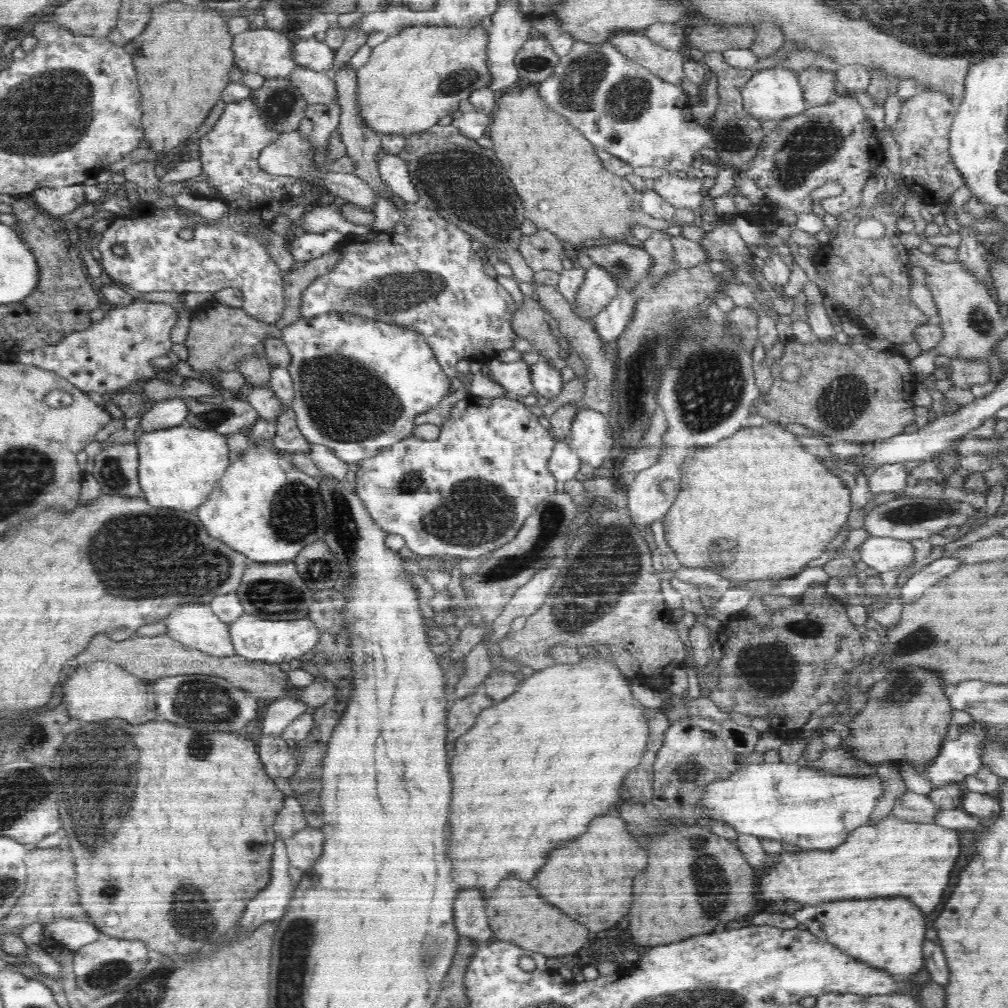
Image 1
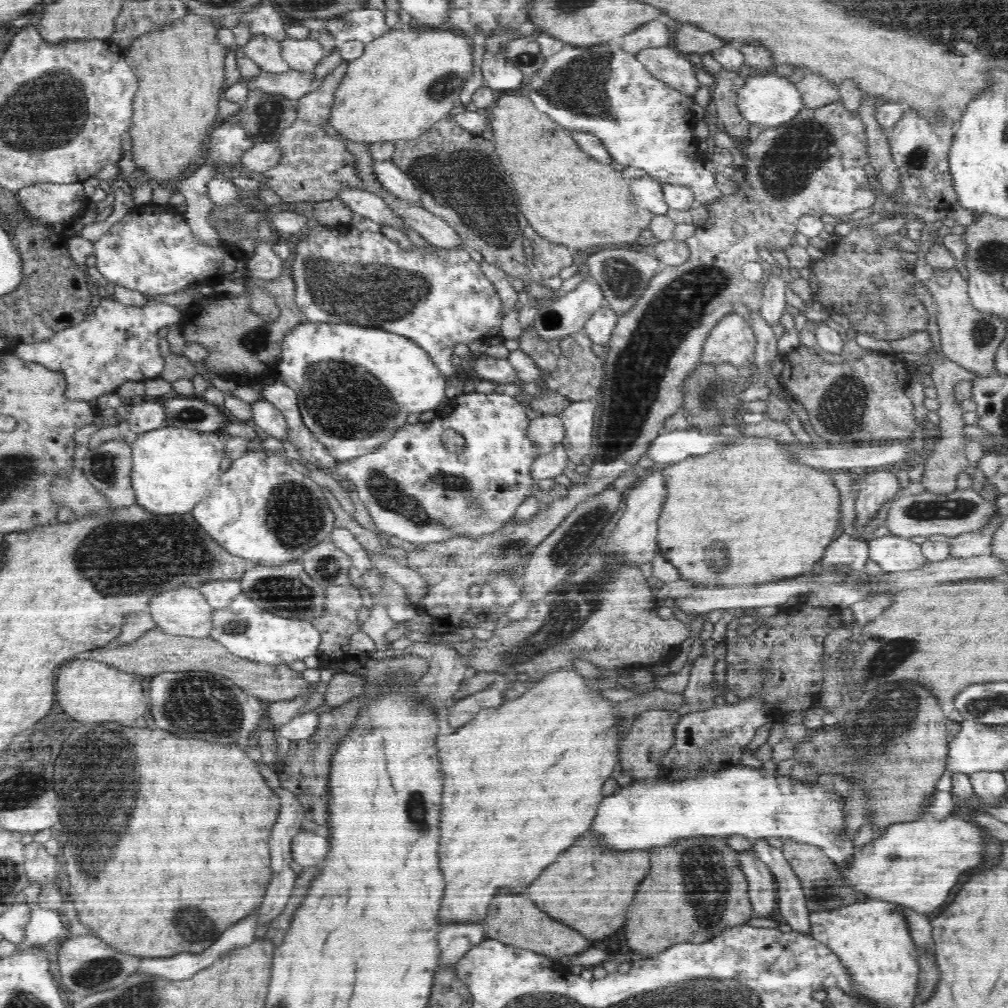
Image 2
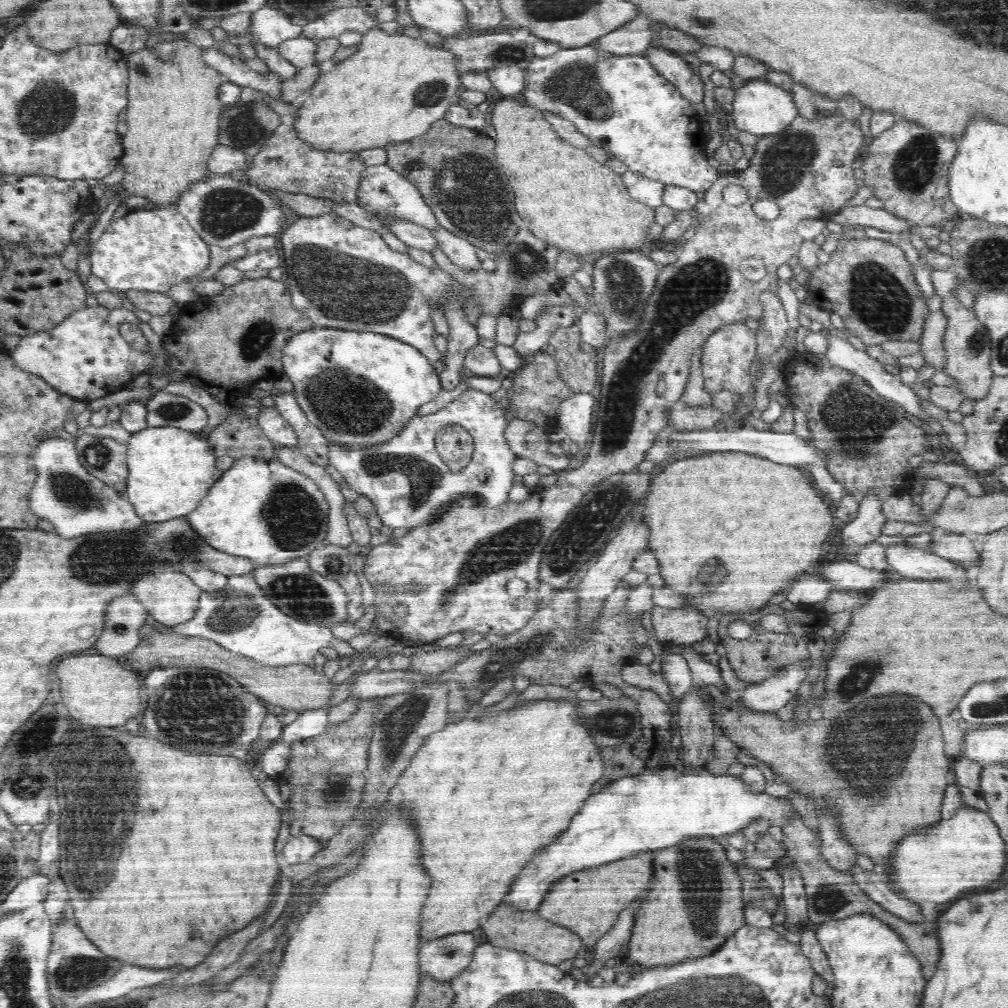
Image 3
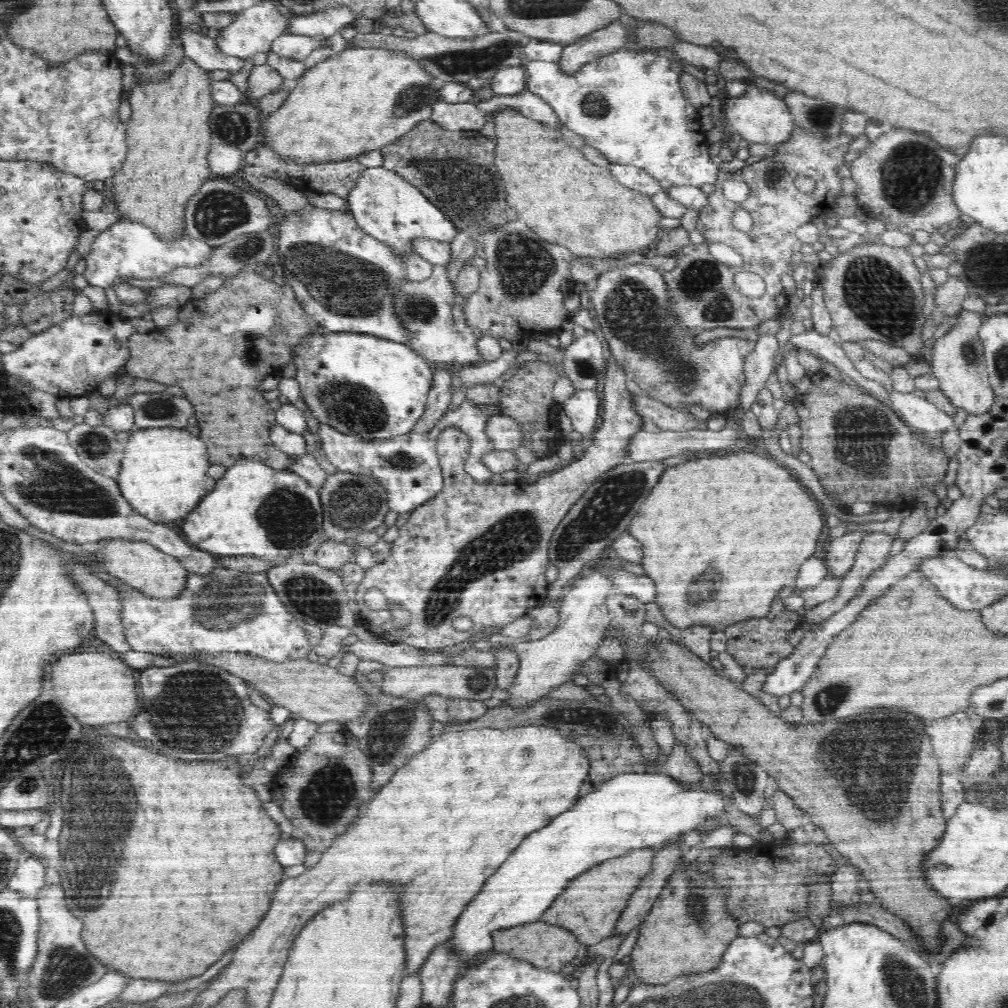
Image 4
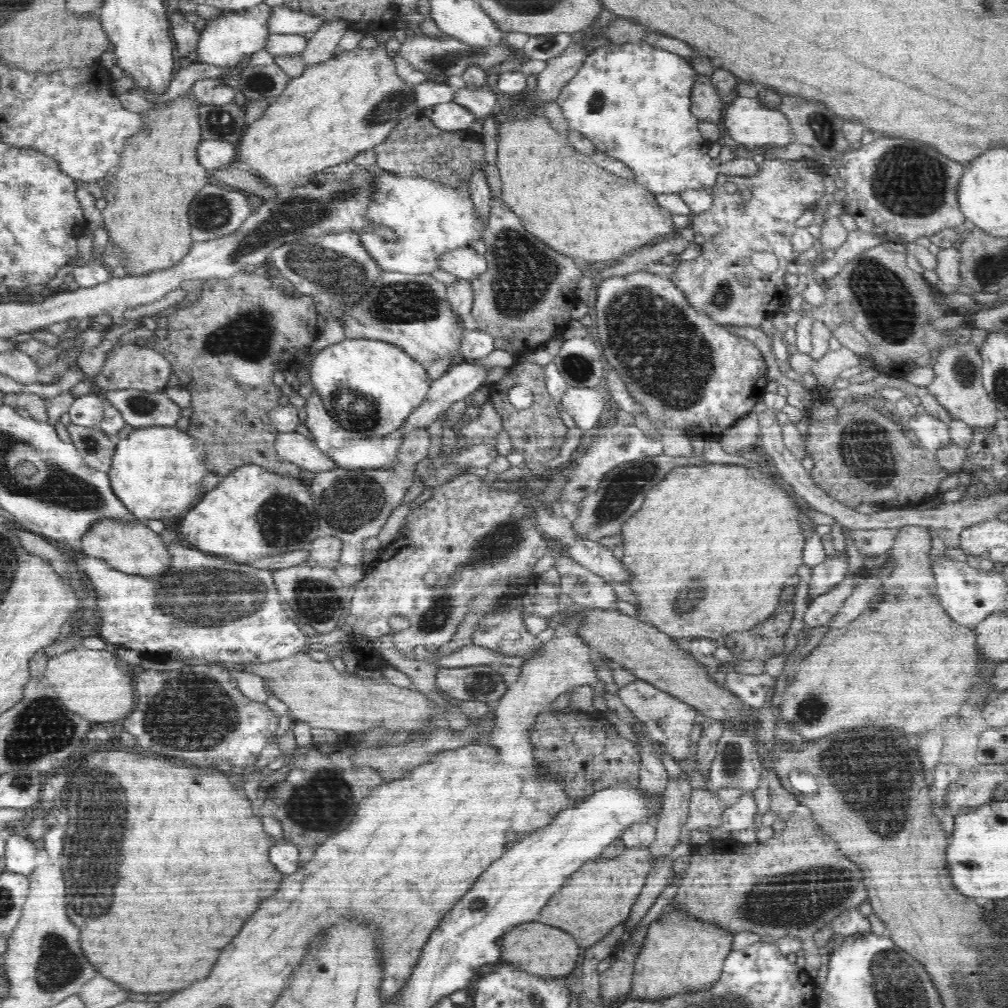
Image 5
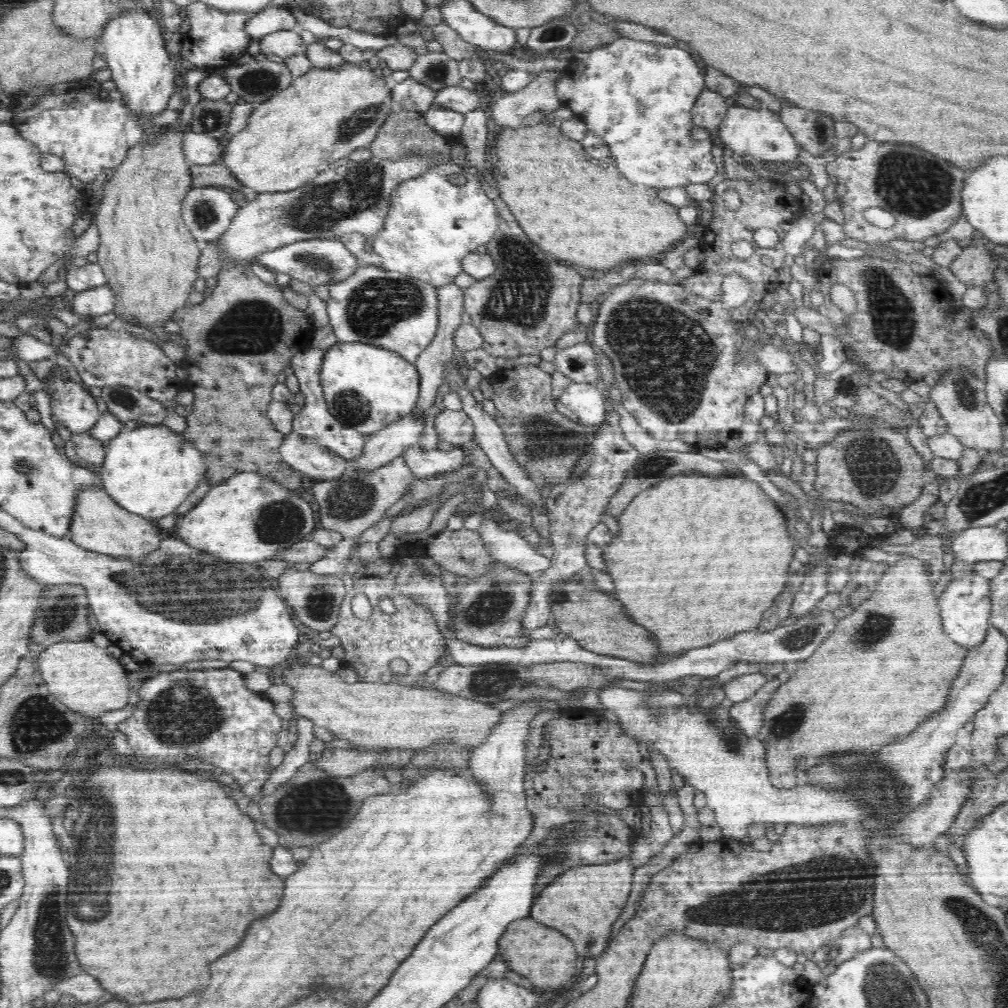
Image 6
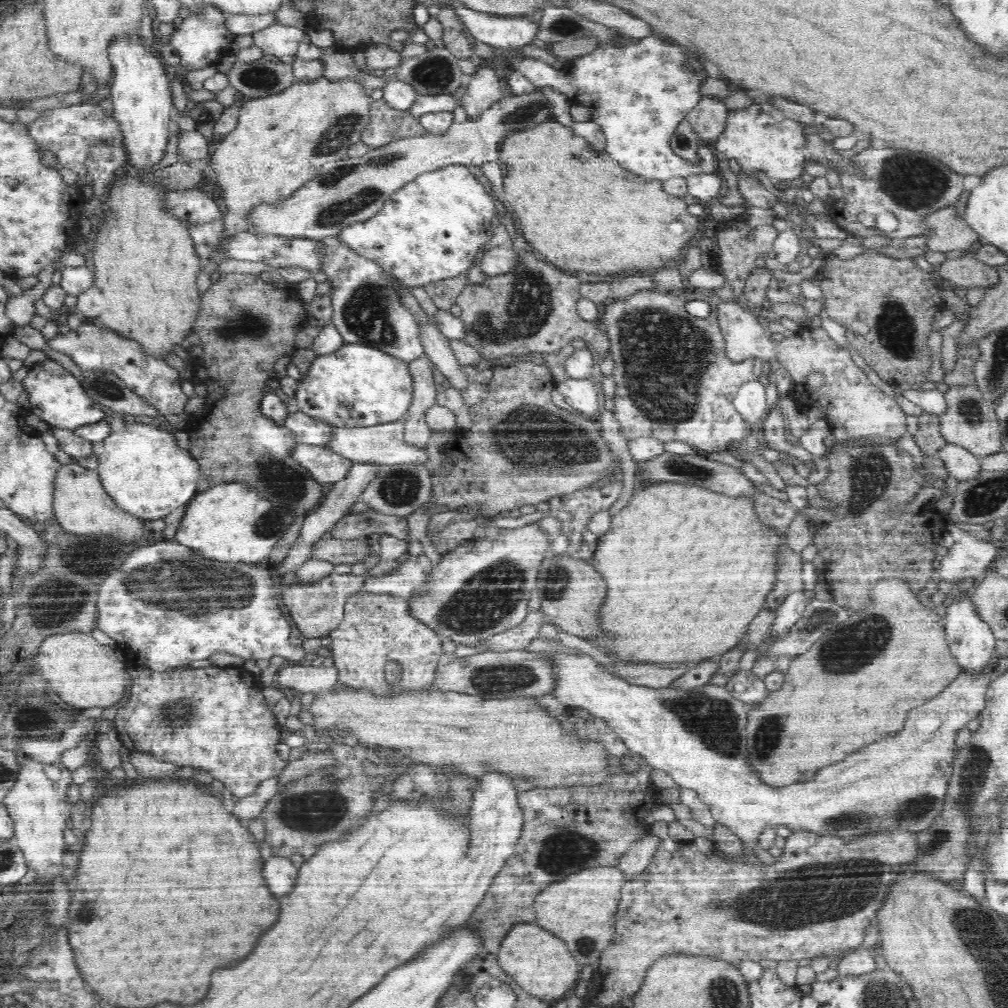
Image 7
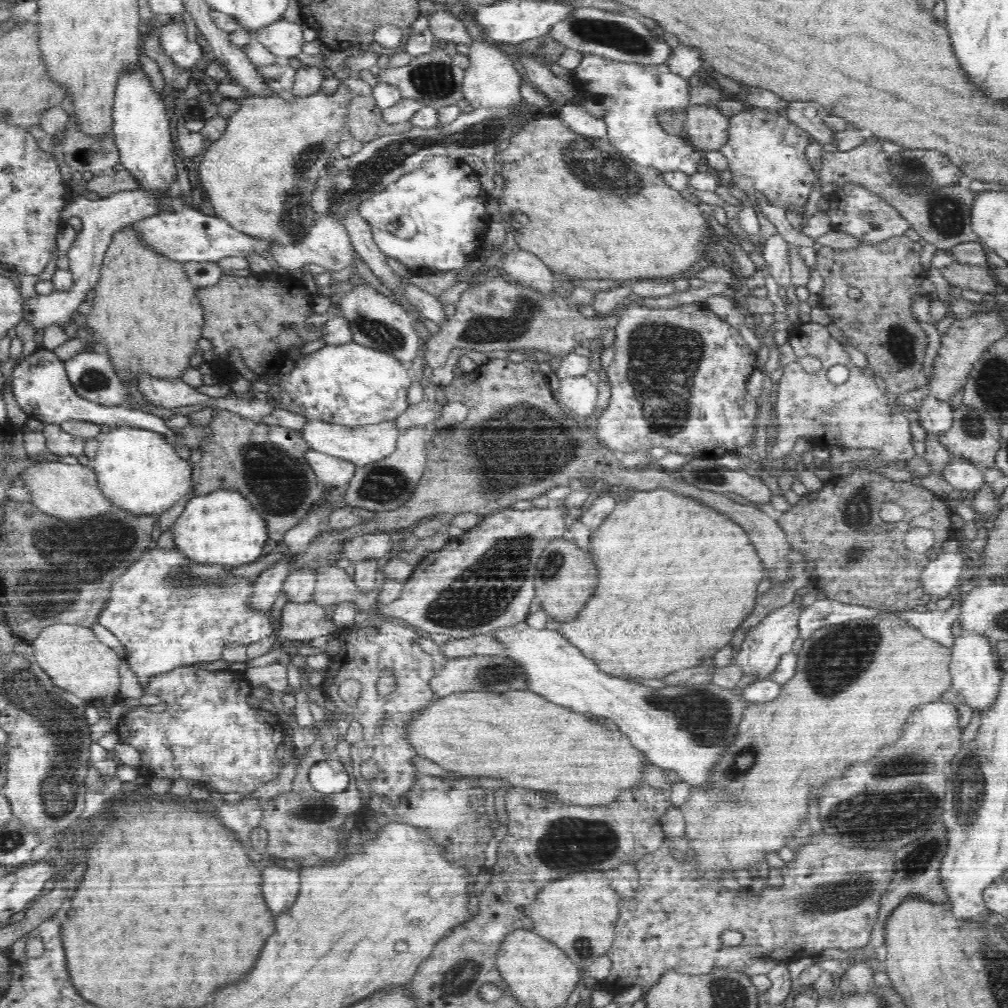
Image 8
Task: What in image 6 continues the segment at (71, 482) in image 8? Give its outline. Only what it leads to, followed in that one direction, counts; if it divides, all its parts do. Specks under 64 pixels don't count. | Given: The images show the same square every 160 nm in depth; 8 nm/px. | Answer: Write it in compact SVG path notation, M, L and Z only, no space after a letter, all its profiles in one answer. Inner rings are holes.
M102 486L82 488L76 496L69 538L87 551L128 560L144 560L161 542L156 524L121 507Z

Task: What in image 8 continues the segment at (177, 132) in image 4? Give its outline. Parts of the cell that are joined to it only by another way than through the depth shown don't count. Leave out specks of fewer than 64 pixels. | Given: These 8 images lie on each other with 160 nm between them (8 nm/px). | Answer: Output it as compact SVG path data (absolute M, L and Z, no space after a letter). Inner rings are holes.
M128 225L114 234L103 258L99 282L93 290L95 298L92 310L81 322L93 334L94 342L100 344L103 351L110 355L116 373L128 378L150 375L180 379L190 367L190 356L200 352L197 342L201 338L204 312L197 299L198 289L190 283L184 265L156 253L152 247L142 243L139 234Z

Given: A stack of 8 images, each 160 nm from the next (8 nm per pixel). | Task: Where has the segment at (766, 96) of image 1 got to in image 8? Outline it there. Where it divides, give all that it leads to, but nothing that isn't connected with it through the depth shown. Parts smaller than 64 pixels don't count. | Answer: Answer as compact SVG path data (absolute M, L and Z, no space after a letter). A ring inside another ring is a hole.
M752 107L729 116L728 140L719 152L727 158L733 175L730 189L745 194L748 201L760 192L773 206L785 210L787 206L804 207L814 180L818 180L805 156L811 141L811 134L786 119L783 113Z

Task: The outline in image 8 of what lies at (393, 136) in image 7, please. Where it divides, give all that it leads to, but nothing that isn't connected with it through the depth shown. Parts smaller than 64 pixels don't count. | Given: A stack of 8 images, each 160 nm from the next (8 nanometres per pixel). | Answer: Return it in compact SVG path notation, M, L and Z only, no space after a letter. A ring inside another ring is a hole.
M372 95L353 97L346 111L348 111L346 126L350 136L363 143L387 134L406 132L413 127L410 121L386 123L382 119L382 109L376 105Z

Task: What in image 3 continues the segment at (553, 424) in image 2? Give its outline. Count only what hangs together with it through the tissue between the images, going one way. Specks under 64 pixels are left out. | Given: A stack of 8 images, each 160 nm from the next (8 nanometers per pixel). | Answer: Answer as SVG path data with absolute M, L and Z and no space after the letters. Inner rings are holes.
M508 420L504 437L512 453L529 458L537 465L548 466L556 472L565 471L569 465L570 456L550 454L552 439L548 436L548 430L536 427L532 421Z

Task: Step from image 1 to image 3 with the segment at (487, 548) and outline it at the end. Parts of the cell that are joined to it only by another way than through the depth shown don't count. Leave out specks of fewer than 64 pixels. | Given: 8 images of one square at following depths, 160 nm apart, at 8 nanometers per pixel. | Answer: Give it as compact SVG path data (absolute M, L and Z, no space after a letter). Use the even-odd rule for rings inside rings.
M470 388L437 412L424 416L416 414L391 440L364 449L356 448L356 450L352 450L348 446L330 443L328 457L330 457L330 464L340 472L349 487L354 492L363 494L374 505L375 512L380 517L382 524L393 529L408 528L410 530L416 526L428 526L428 524L436 522L436 518L444 506L450 506L464 496L475 496L483 502L484 506L498 508L500 504L509 500L508 492L516 482L516 473L512 469L512 464L518 455L512 453L506 437L504 437L506 426L508 426L506 411L507 409L498 405L490 394ZM454 423L465 427L475 443L471 462L461 468L458 473L450 470L450 467L440 459L435 449L435 440L440 430Z

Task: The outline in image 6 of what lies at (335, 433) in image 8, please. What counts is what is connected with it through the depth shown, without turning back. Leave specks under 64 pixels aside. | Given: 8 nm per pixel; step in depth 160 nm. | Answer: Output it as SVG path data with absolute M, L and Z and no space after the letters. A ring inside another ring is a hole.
M418 444L408 447L402 457L417 479L456 471L465 458L460 446L442 452L439 449L423 450Z

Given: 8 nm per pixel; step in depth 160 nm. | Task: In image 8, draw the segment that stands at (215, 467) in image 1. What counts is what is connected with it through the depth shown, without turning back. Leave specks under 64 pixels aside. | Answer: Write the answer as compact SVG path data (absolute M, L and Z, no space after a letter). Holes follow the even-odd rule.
M114 427L107 433L100 433L97 452L90 466L96 473L98 487L102 494L122 510L137 514L160 515L171 506L174 506L183 496L193 488L192 467L187 460L181 458L174 446L170 445L164 436L157 432L132 427Z

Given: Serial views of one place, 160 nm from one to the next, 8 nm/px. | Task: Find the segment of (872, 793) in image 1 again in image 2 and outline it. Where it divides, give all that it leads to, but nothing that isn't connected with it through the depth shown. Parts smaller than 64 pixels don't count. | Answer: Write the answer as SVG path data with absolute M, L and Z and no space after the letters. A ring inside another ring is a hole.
M736 764L733 768L726 768L720 770L720 772L709 773L708 775L703 773L698 777L693 777L692 779L678 783L666 783L659 782L658 779L647 779L636 782L633 781L631 784L628 784L628 786L618 788L616 794L612 794L612 796L608 796L608 798L602 800L600 810L598 810L598 816L594 818L594 824L592 824L592 832L600 834L602 840L604 840L604 844L606 844L608 848L614 848L614 850L646 850L646 848L651 849L654 848L654 846L670 846L670 844L674 844L676 840L699 836L729 837L730 835L740 835L750 840L756 840L758 838L767 839L775 836L782 840L792 839L796 842L813 844L814 846L820 847L828 855L828 858L838 865L838 868L842 868L847 867L847 860L853 857L852 853L855 851L852 840L848 839L848 835L846 835L844 818L846 818L846 813L844 813L844 809L842 809L842 799L840 799L840 796L830 791L826 791L824 787L819 786L818 784L814 784L813 786L807 781L801 782L800 780L794 780L790 775L779 776L778 774L767 774L761 768L751 767L748 764L746 764L746 766Z

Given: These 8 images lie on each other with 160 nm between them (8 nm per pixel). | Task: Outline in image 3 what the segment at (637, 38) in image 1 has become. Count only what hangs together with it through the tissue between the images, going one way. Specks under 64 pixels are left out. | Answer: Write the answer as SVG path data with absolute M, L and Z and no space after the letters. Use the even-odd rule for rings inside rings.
M650 48L644 52L648 62L662 75L669 80L681 92L681 95L688 99L695 106L702 103L704 98L703 83L685 59L667 49Z

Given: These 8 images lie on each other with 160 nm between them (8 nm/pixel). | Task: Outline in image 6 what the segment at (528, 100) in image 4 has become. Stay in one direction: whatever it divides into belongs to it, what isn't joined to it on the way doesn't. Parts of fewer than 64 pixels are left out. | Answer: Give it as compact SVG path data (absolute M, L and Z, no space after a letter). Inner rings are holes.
M458 84L436 91L432 107L444 107L464 115L483 105L483 99L484 96L479 89L469 90Z

